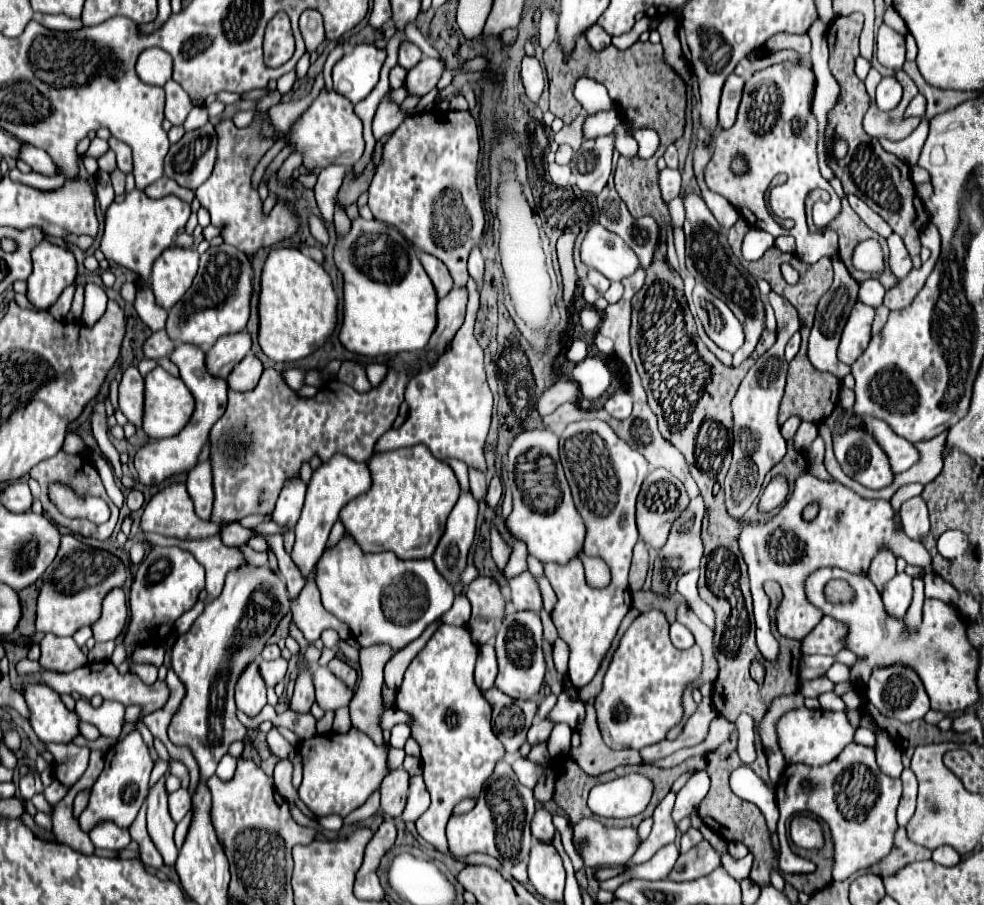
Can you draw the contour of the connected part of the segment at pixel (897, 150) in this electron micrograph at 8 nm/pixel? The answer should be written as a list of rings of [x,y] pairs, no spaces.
[[[923,119],[915,132],[909,134],[907,138],[897,140],[897,142],[891,142],[891,140],[887,140],[887,138],[879,138],[879,144],[881,144],[887,152],[891,152],[891,154],[899,156],[901,160],[905,160],[907,164],[915,166],[917,160],[919,160],[919,152],[921,152],[923,148],[923,142],[925,142],[927,138],[928,131],[929,121]]]

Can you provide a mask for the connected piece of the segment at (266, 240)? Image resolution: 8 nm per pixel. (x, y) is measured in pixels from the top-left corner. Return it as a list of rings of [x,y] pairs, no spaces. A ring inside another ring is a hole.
[[[255,116],[253,126],[246,128],[237,128],[231,120],[221,120],[215,124],[217,162],[213,174],[195,192],[201,206],[209,210],[211,224],[221,228],[221,236],[225,244],[231,244],[241,252],[249,252],[249,254],[255,254],[259,248],[273,246],[275,242],[291,236],[299,224],[293,208],[289,208],[283,202],[279,202],[269,216],[263,216],[259,194],[257,190],[251,188],[251,174],[259,158],[278,140],[277,135],[269,139],[259,138],[259,126],[261,126],[259,116]]]

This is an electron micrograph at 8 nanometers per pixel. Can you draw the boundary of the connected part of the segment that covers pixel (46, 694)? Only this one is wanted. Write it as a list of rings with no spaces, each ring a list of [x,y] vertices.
[[[47,684],[25,686],[25,700],[31,710],[31,726],[41,742],[69,744],[79,736],[79,716],[61,702]]]

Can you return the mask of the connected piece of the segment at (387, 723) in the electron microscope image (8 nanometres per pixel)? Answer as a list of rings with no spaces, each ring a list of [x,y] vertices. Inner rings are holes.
[[[389,708],[387,712],[381,714],[381,730],[383,730],[383,732],[385,732],[385,730],[391,730],[391,728],[393,728],[395,724],[399,724],[399,722],[409,724],[409,722],[411,722],[409,714],[405,714],[405,712],[397,710],[397,708]]]

